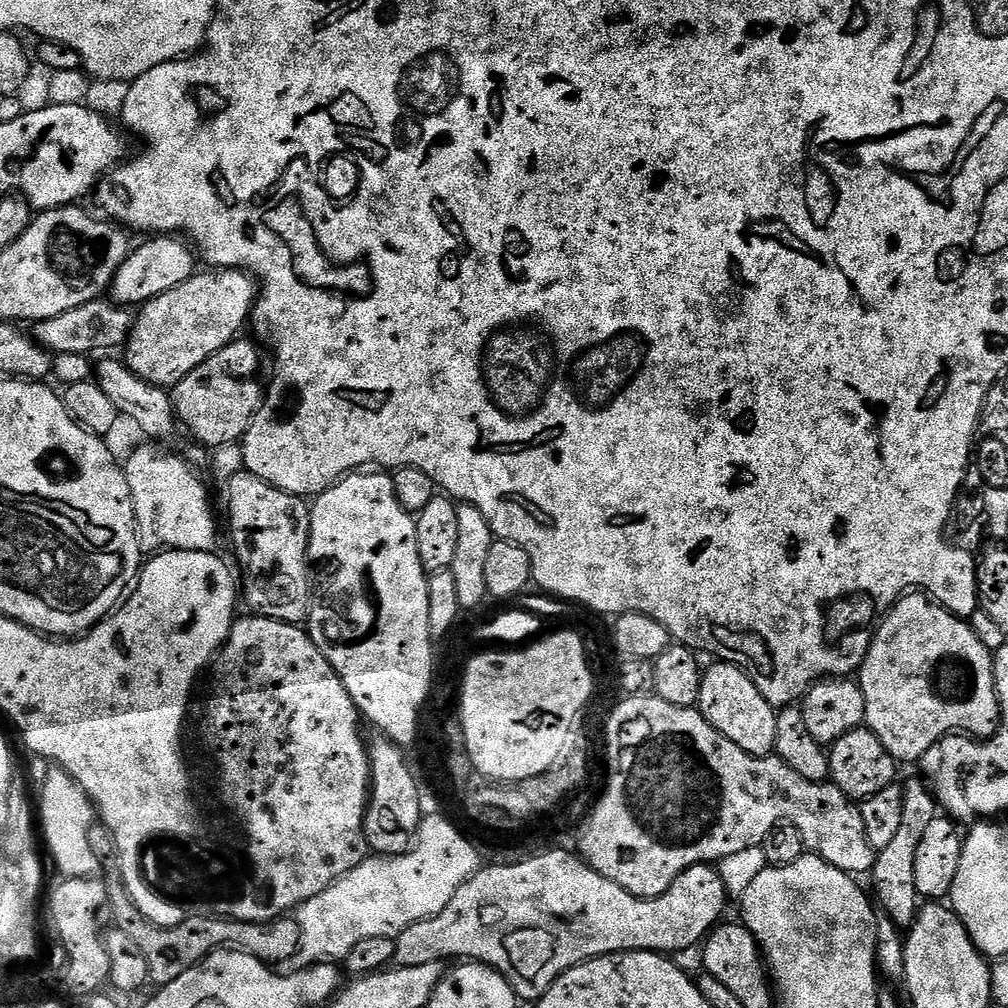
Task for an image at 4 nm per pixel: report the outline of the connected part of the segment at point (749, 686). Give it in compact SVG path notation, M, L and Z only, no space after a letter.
M712 662L703 669L700 678L700 702L698 710L734 746L742 746L746 754L751 756L770 756L776 751L774 733L778 727L776 721L777 709L773 708L766 698L754 686L754 682L735 664Z

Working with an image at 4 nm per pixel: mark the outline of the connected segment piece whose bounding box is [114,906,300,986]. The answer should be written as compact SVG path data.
M127 906L115 913L115 927L122 929L142 950L148 967L148 979L153 985L163 986L174 982L186 970L205 960L212 952L227 950L250 954L269 966L287 965L300 949L300 927L294 918L272 920L269 924L247 924L241 920L189 915L173 928L157 928L149 924L135 906Z

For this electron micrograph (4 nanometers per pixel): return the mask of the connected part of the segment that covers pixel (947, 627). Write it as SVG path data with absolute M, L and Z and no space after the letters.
M912 598L897 600L895 605L889 608L886 615L881 619L885 620L880 624L880 633L873 638L872 644L870 643L870 655L865 658L862 665L862 677L864 676L862 687L864 697L866 698L865 721L870 722L873 734L879 736L882 746L886 746L886 750L897 762L904 762L904 760L919 762L926 754L926 750L930 750L938 741L944 739L949 734L967 734L973 738L990 738L995 734L1000 718L1000 703L996 693L996 679L992 673L994 654L990 650L986 650L982 646L982 642L976 640L971 623L962 622L961 617L953 616L945 608L941 608L933 603L931 599L908 599Z

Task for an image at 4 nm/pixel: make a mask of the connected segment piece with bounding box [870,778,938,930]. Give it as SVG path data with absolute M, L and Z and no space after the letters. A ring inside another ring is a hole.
M917 778L917 780L910 781L909 784L905 783L903 785L903 790L904 790L904 801L902 802L902 826L898 830L898 835L895 836L894 839L892 839L892 841L890 841L890 846L886 846L885 848L879 849L879 851L877 851L876 865L874 865L874 867L871 870L870 879L872 879L873 886L876 887L876 894L874 893L875 899L878 901L878 904L879 904L878 899L880 899L880 904L882 907L884 907L881 908L883 915L889 916L889 918L891 918L892 921L896 924L897 928L901 930L907 930L911 928L912 921L916 913L919 912L922 907L922 898L918 894L918 890L916 889L916 883L914 882L914 854L918 854L918 846L922 842L922 837L924 837L925 831L928 829L928 827L930 827L930 822L934 822L934 818L938 815L938 805L935 796L932 795L931 788L928 787L927 783L925 783L923 779Z

